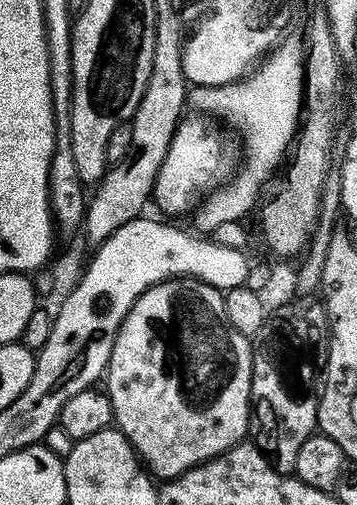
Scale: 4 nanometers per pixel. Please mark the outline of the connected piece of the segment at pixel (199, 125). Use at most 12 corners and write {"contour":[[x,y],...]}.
{"contour":[[204,115],[174,131],[151,195],[195,214],[238,165]]}

